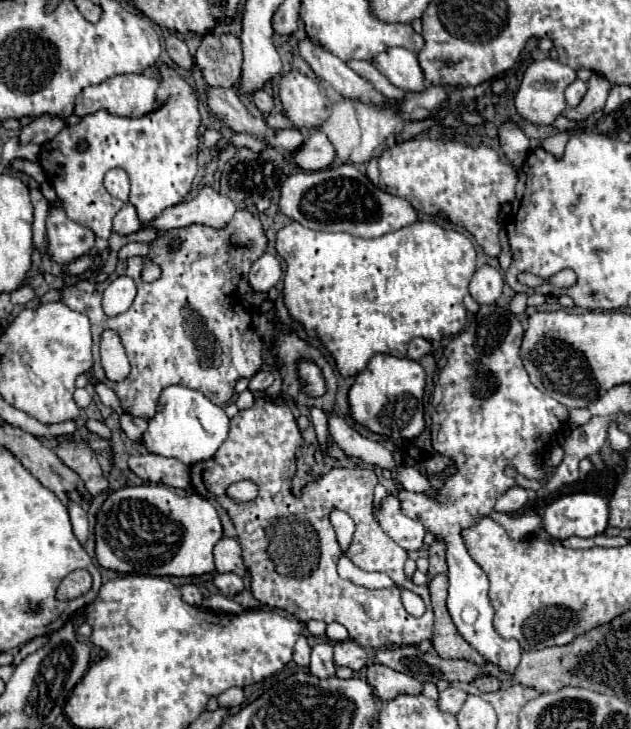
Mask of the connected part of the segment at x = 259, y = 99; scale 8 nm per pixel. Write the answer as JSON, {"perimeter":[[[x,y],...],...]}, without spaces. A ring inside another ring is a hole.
{"perimeter":[[[257,91],[257,93],[255,93],[255,97],[253,97],[253,101],[255,101],[257,109],[259,109],[263,115],[267,115],[267,113],[275,107],[273,97],[271,97],[269,93],[265,93],[265,91]]]}

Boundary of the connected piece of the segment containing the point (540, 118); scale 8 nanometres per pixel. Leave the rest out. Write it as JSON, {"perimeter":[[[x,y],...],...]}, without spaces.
{"perimeter":[[[551,57],[541,59],[541,61],[533,61],[527,67],[525,75],[523,75],[519,91],[515,93],[515,109],[517,109],[517,113],[523,119],[527,119],[529,123],[551,125],[555,121],[555,117],[565,111],[567,103],[565,103],[563,93],[565,93],[567,85],[571,85],[575,79],[577,79],[577,75],[569,65],[563,65],[563,63],[559,63],[559,61],[551,59]]]}

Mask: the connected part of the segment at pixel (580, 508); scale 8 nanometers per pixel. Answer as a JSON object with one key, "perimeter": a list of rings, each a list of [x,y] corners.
{"perimeter":[[[593,493],[564,495],[543,513],[543,529],[555,539],[601,535],[609,519],[608,500]]]}

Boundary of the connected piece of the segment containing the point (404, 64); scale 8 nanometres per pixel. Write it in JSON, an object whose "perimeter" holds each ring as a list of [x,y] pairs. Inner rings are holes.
{"perimeter":[[[393,47],[393,49],[379,53],[373,59],[373,65],[393,85],[405,89],[407,93],[421,93],[427,89],[427,81],[423,77],[423,69],[419,67],[417,55],[403,47]]]}

